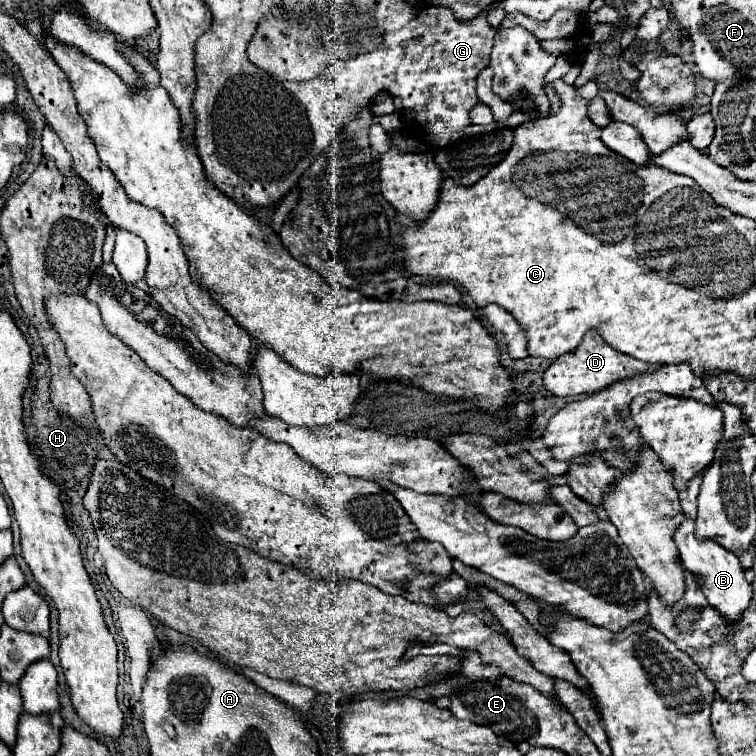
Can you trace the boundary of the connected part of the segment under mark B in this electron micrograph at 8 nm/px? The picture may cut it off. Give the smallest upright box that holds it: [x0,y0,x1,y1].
[674,515,752,621]

